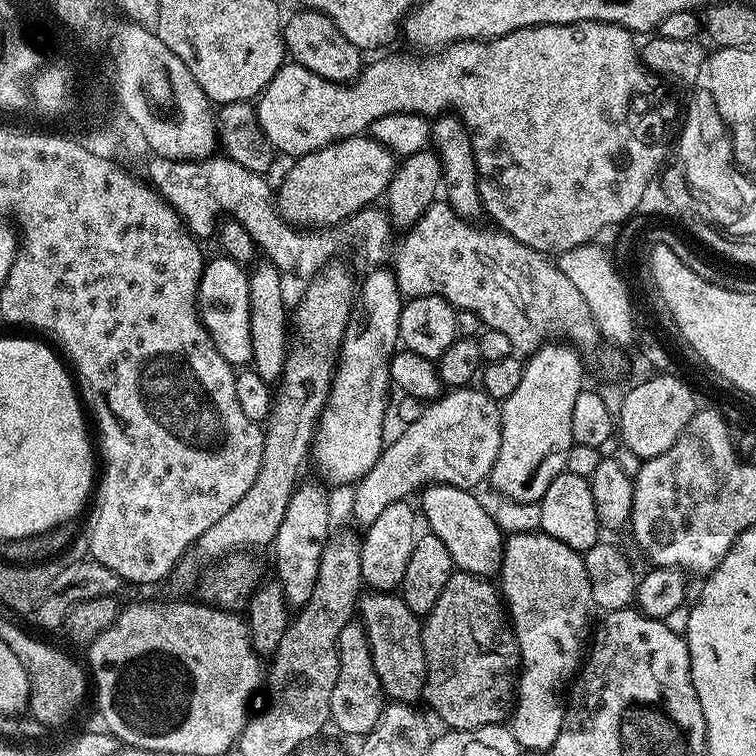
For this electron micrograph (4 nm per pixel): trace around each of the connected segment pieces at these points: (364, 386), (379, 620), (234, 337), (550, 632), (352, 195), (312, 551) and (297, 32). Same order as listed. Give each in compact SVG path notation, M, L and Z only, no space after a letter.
M391 270L372 272L358 286L358 323L349 327L340 343L340 355L337 359L332 378L332 388L328 391L328 404L320 415L318 431L310 449L311 459L316 459L316 468L332 484L355 485L378 462L384 440L384 415L389 415L388 392L393 391L390 362L398 351L400 331L398 322L404 309L404 300L396 282L396 274Z
M365 591L359 599L358 619L366 630L366 638L370 642L370 654L374 662L374 670L384 687L385 697L398 704L415 705L421 699L424 690L424 679L428 676L426 654L424 653L424 637L422 620L406 606L404 597L391 592Z
M216 254L204 266L204 273L200 279L200 289L196 295L200 309L200 320L204 329L208 331L209 338L214 342L218 354L226 363L233 366L248 366L252 363L252 334L250 332L250 282L245 265L234 262L230 257Z
M539 530L511 533L504 541L498 588L520 648L521 670L510 727L525 753L547 753L562 730L565 689L575 681L586 656L583 628L594 605L583 555Z
M371 135L336 140L293 163L296 165L285 174L280 188L278 184L276 206L288 223L305 230L324 230L329 227L327 224L340 224L344 219L345 223L363 208L375 205L379 201L376 199L387 193L397 163L392 151L373 140Z
M301 483L293 492L286 506L286 518L282 518L282 526L278 526L278 534L270 545L270 551L276 555L275 577L282 586L285 603L293 609L301 609L314 591L319 562L331 528L332 508L328 505L327 494L312 484Z
M315 10L299 11L294 13L289 20L287 17L282 24L282 35L287 55L295 63L301 64L306 70L318 74L318 78L322 78L323 80L329 80L335 84L347 84L353 80L357 80L366 64L366 60L360 57L363 56L362 50L358 46L354 46L354 42L350 42L350 38L346 38L346 34L342 34L342 30L338 30L338 26L334 26L334 22L326 14Z

